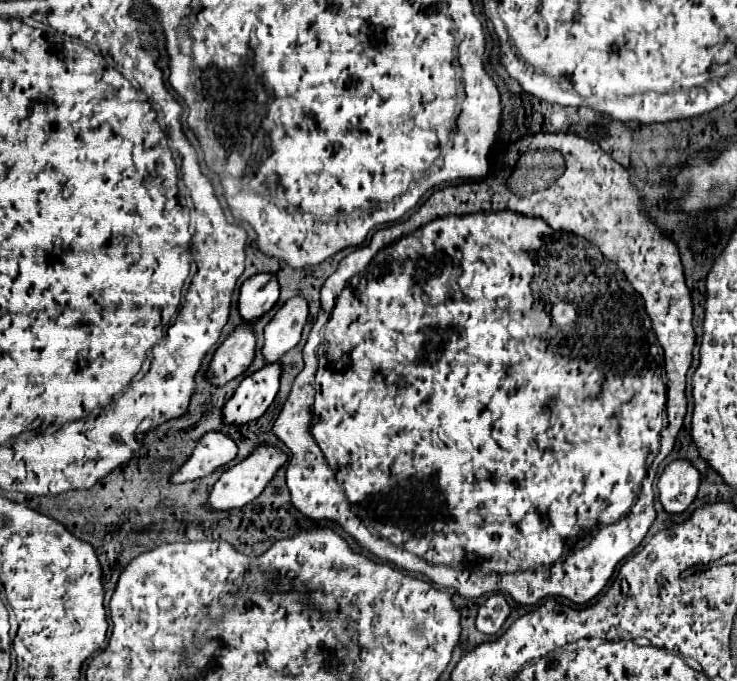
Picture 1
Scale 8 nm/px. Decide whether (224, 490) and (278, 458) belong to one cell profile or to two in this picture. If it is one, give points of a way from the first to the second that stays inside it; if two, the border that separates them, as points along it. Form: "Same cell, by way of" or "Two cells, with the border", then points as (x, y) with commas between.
Same cell, by way of (234, 487)

